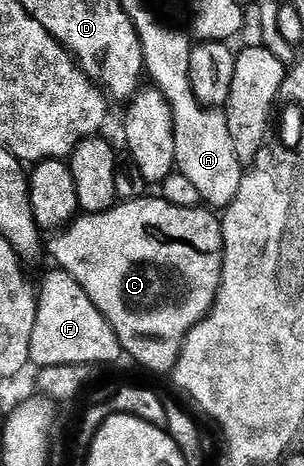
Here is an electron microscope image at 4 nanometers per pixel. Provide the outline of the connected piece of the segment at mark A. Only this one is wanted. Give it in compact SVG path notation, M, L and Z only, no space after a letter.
M182 30L174 36L164 34L162 38L155 38L153 32L146 32L142 42L146 72L149 79L150 76L154 79L151 80L153 87L161 92L172 110L177 171L188 178L196 190L200 190L203 201L211 209L225 210L233 204L240 192L244 166L236 154L236 146L232 146L232 134L228 130L225 111L205 108L196 98L190 77L192 43L191 37L187 36Z

